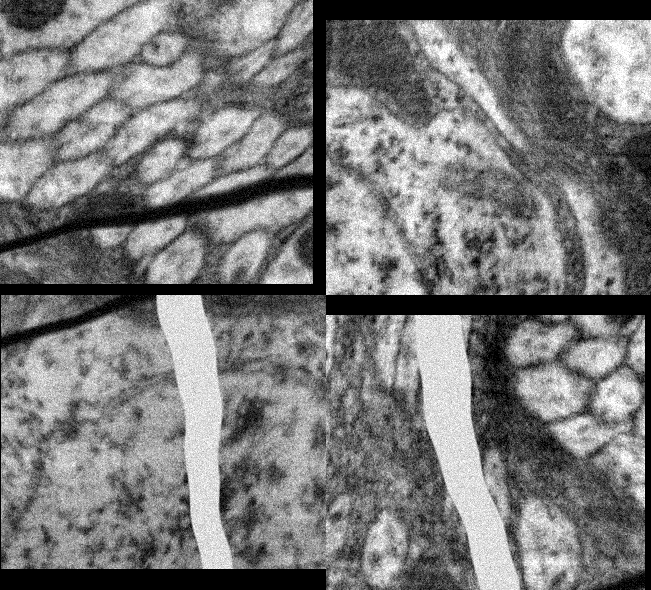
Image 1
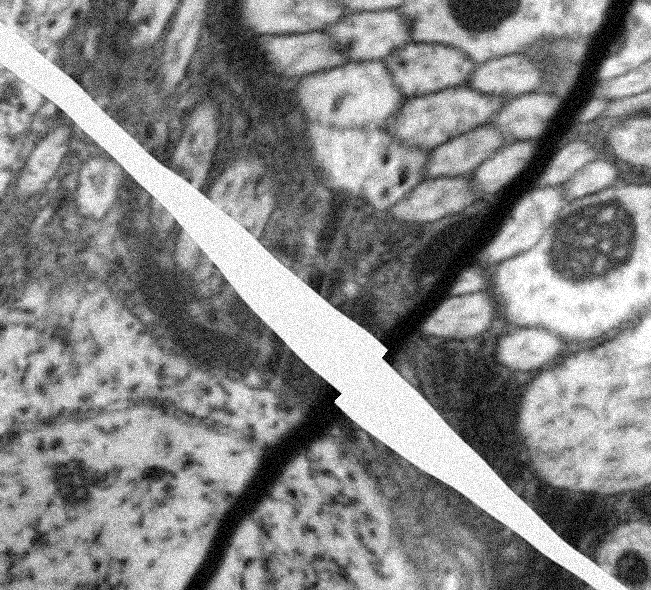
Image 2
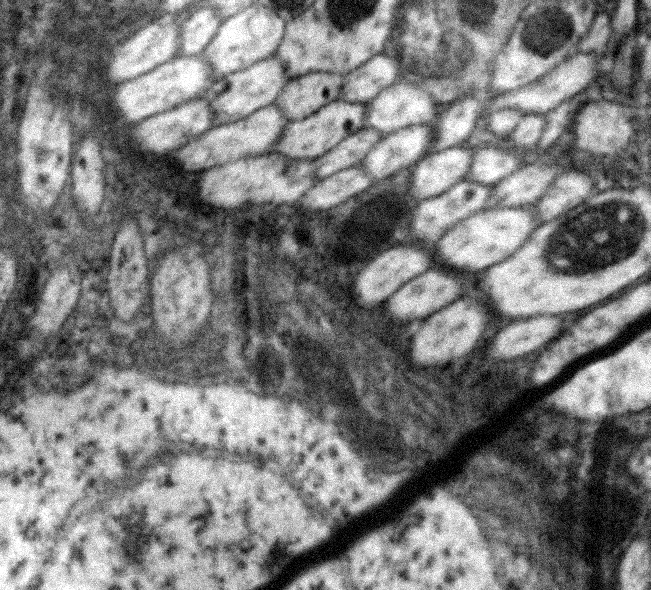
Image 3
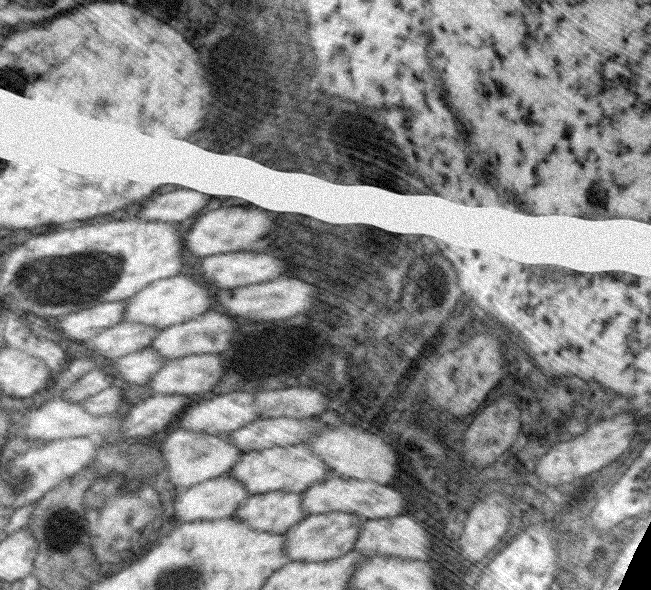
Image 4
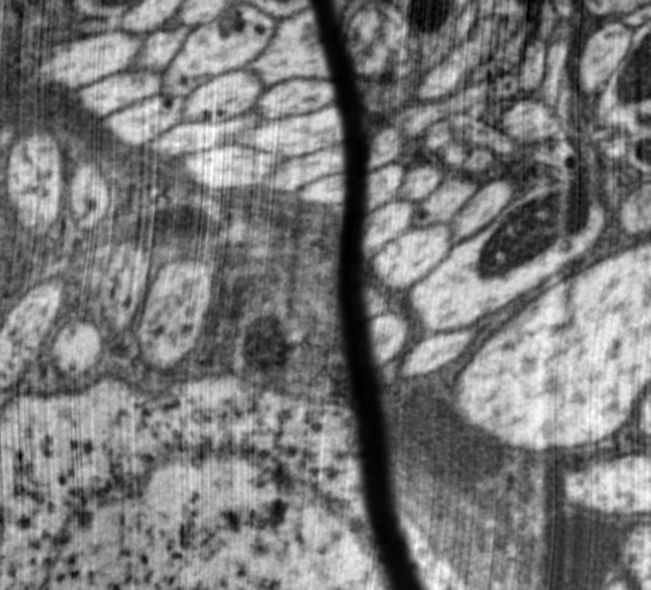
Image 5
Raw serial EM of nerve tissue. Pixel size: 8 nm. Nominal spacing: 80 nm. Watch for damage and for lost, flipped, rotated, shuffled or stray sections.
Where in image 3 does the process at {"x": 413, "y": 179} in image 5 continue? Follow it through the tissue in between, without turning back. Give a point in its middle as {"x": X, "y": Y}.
{"x": 492, "y": 164}

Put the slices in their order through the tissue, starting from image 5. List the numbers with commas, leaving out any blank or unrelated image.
5, 4, 3, 2, 1

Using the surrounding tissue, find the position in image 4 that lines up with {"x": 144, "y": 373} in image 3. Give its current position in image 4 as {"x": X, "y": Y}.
{"x": 515, "y": 355}

